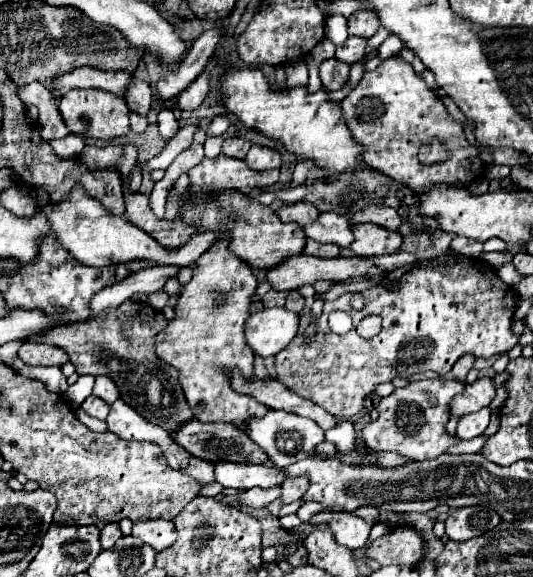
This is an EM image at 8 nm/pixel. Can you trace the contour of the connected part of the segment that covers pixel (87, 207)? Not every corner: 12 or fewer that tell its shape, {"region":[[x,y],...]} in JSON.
{"region":[[81,184],[41,208],[59,244],[83,264],[129,260],[191,266],[213,242],[179,250],[113,216]]}

